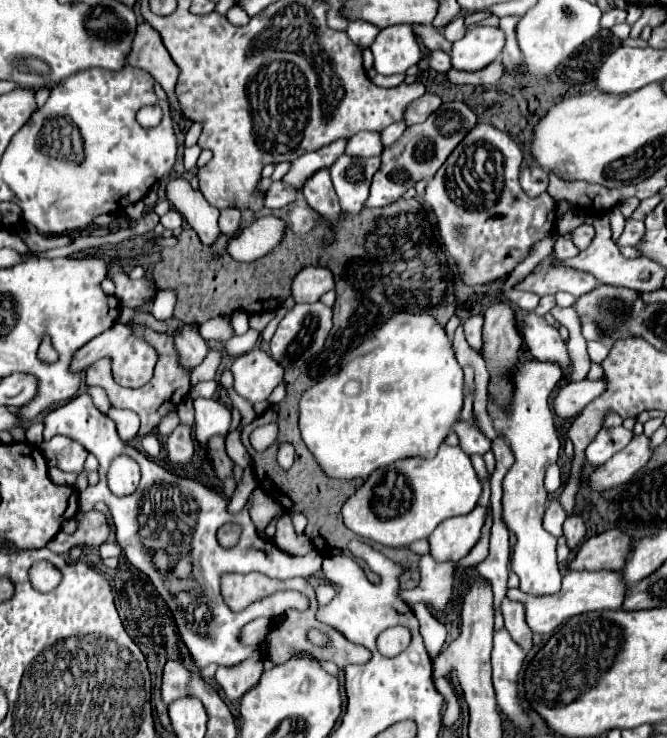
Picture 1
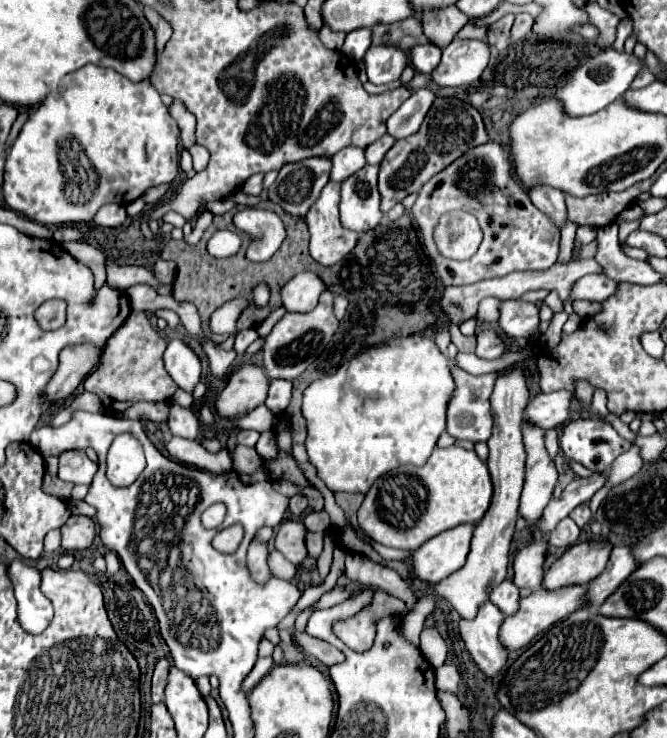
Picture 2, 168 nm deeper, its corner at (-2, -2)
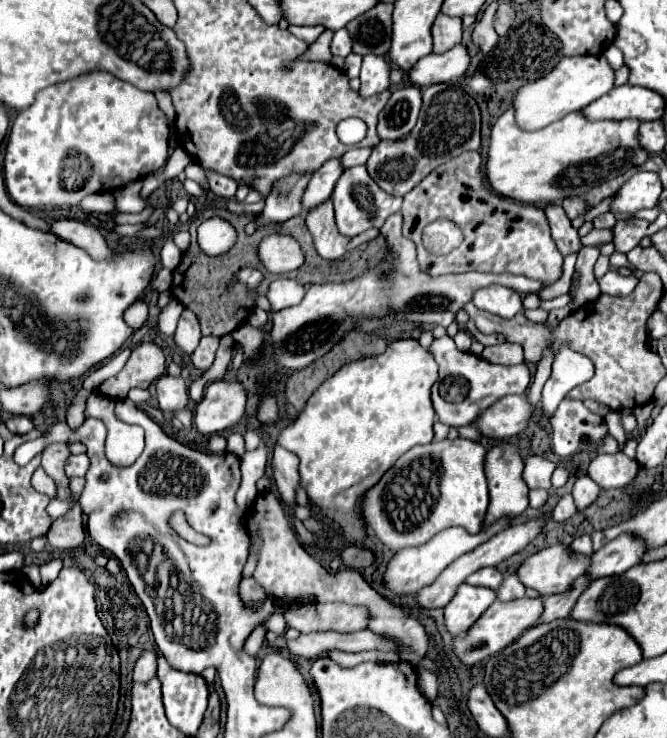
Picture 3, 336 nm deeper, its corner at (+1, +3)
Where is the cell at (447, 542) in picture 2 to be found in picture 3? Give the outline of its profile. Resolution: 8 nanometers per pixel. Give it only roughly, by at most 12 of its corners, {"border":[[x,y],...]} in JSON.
{"border":[[510,525],[478,535],[444,529],[394,553],[382,575],[396,595],[416,595],[454,559]]}

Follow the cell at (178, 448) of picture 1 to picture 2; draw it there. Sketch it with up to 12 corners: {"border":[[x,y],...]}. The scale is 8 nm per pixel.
{"border":[[171,406],[167,420],[173,436],[195,440],[199,420],[189,408]]}

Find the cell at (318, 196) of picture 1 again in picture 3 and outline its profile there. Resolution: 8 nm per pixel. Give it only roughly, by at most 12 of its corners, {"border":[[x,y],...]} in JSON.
{"border":[[332,201],[306,215],[322,259],[340,259],[346,251],[374,239],[378,229],[358,237],[336,231]]}

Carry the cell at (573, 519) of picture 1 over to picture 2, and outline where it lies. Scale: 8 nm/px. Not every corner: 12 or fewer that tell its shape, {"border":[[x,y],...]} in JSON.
{"border":[[581,504],[569,516],[579,528],[591,520],[589,504]]}

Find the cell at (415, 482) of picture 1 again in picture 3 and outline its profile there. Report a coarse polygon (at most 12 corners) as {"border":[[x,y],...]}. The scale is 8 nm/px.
{"border":[[484,445],[412,447],[366,493],[394,553],[484,529]]}

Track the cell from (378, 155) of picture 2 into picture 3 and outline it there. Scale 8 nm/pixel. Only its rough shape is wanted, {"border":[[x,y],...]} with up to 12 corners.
{"border":[[354,147],[340,157],[344,169],[364,165],[370,149]]}

